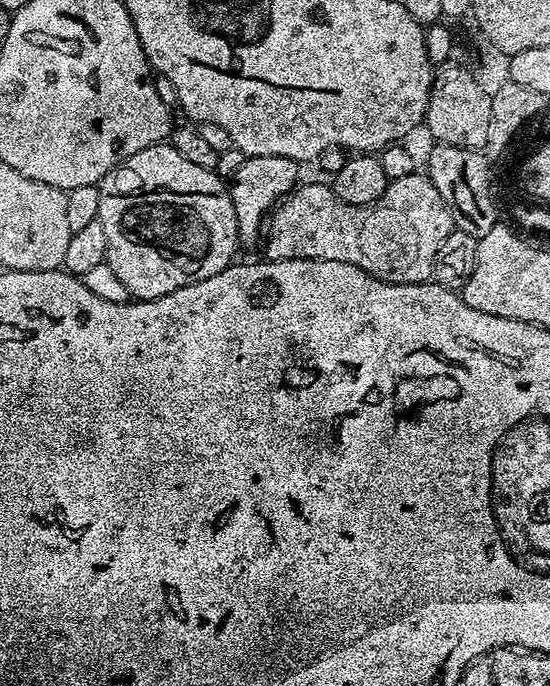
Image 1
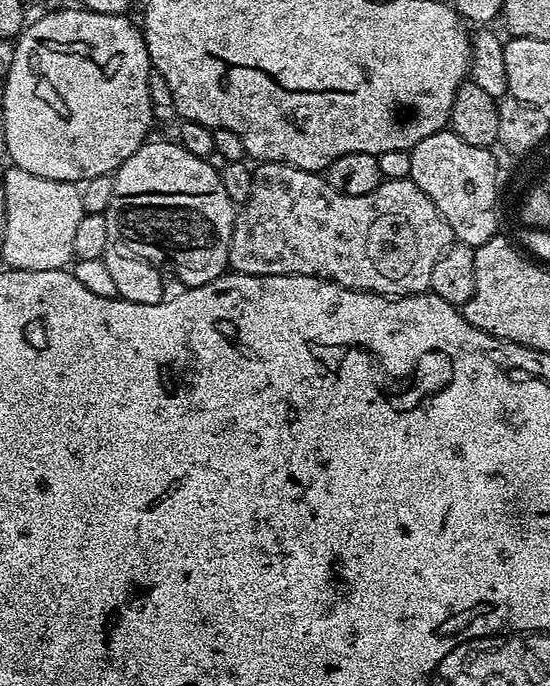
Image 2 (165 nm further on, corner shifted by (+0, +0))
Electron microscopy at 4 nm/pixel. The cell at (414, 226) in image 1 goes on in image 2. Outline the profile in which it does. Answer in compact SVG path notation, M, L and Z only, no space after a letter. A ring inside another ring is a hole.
M260 162L255 167L256 173L252 176L252 189L248 192L248 201L245 202L244 209L242 207L239 209L236 225L232 227L228 251L231 271L255 276L320 276L323 280L333 280L335 284L356 288L360 292L377 292L379 296L415 296L429 291L428 283L430 273L434 271L434 262L438 262L440 255L454 243L454 237L446 218L442 218L438 206L434 206L434 202L430 202L430 198L426 198L426 194L418 190L418 186L411 178L385 180L373 192L365 196L344 196L341 192L336 192L331 188L327 179L318 172L307 172L298 166L278 162Z

